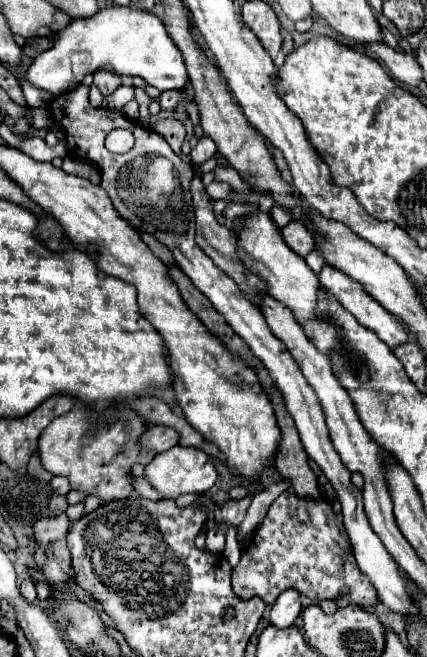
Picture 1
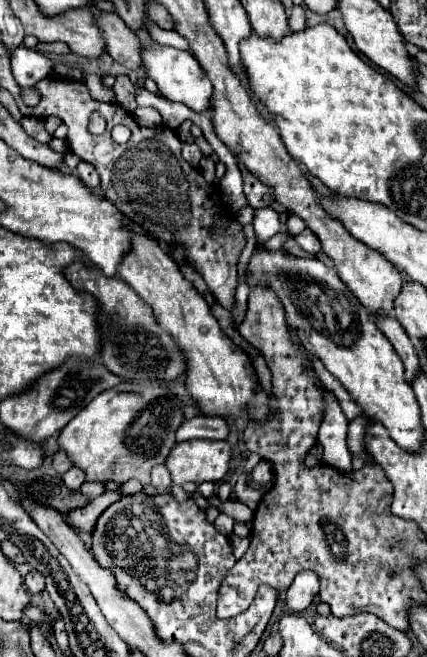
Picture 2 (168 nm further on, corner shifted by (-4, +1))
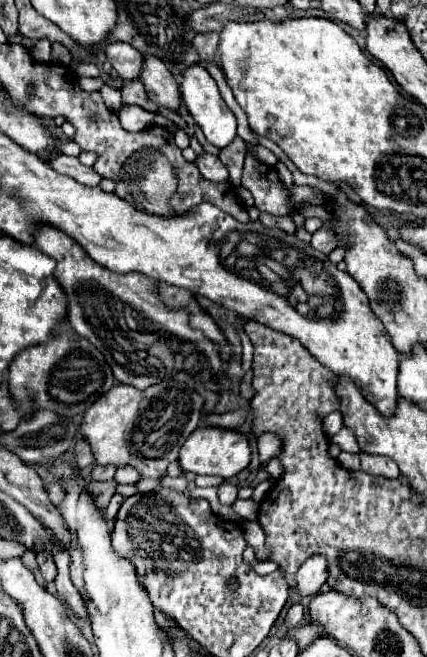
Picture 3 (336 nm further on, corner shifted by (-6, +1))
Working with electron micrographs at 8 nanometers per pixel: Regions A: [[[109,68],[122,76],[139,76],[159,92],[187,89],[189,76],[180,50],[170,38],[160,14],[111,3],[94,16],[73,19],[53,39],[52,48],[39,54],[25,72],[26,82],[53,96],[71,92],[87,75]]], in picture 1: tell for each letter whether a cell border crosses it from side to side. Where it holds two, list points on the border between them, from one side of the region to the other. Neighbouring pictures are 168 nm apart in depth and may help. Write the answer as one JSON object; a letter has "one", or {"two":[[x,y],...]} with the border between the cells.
{"A":"one"}

